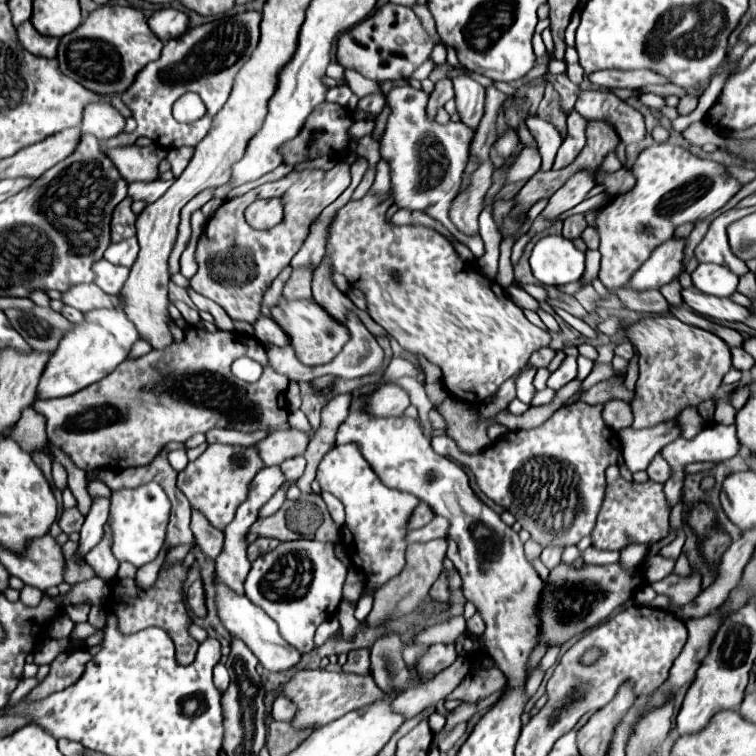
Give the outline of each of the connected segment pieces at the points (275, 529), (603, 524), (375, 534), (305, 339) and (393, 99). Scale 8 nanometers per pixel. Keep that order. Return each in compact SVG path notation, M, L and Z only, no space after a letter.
M285 502L281 510L277 510L273 516L267 518L257 518L255 524L247 532L247 542L251 544L259 536L271 536L279 540L299 540L299 538L311 538L311 534L303 536L299 532L293 532L287 528L287 510L291 508L291 502Z
M611 465L606 469L607 488L601 512L597 516L597 524L591 532L593 546L601 550L623 550L627 546L627 536L637 544L659 542L667 536L669 530L669 516L671 506L665 500L663 484L657 482L625 482L621 478L618 465Z
M357 444L335 446L317 468L317 482L321 490L337 496L345 506L345 524L341 526L341 540L353 566L365 574L365 588L379 588L405 566L405 522L419 500L411 494L391 490L381 480L375 480L373 468L361 456Z
M281 298L277 302L277 306L271 310L271 318L289 334L291 346L293 346L297 358L309 366L331 362L341 352L345 342L349 340L349 330L345 326L337 324L315 300L289 302L289 300Z
M409 84L397 86L387 94L391 116L387 118L387 126L381 138L381 156L391 166L395 204L399 208L427 212L445 228L449 228L449 232L453 232L457 240L465 244L479 259L485 253L480 235L468 237L462 234L447 216L449 206L461 188L461 174L465 172L465 162L469 160L469 144L475 130L463 122L449 122L445 126L429 122L425 116L427 98L429 96L423 90L415 90Z

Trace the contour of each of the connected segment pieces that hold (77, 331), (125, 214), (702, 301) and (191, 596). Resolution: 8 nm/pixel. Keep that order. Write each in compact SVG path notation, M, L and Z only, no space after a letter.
M119 294L119 304L113 308L99 308L83 312L83 322L73 324L59 342L59 348L51 356L49 364L45 366L45 374L39 382L39 396L41 398L61 398L69 396L113 372L131 352L133 342L139 340L139 332L133 322L125 316L123 296Z
M127 196L125 200L121 200L121 204L117 204L115 212L113 212L113 220L111 220L111 240L113 242L121 242L125 238L135 236L135 214L131 210L133 200Z
M689 288L681 292L685 304L693 308L697 314L713 320L727 320L727 322L745 322L749 318L749 310L735 304L731 298L717 298L699 292L697 288Z
M201 580L193 582L187 590L187 606L193 610L195 616L205 616L207 610L205 610L205 600L203 600L203 584Z

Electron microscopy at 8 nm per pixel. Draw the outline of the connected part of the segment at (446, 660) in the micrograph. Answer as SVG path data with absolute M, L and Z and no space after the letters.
M433 644L425 652L423 660L419 662L419 668L425 668L425 672L441 672L443 668L451 666L457 658L453 644Z

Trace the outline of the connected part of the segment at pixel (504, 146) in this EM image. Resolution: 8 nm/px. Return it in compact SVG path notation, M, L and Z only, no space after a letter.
M509 130L503 138L499 138L499 140L495 142L495 148L497 148L497 152L499 152L503 158L507 158L507 156L511 156L511 152L515 152L517 142L519 142L519 138L517 138L515 130Z

